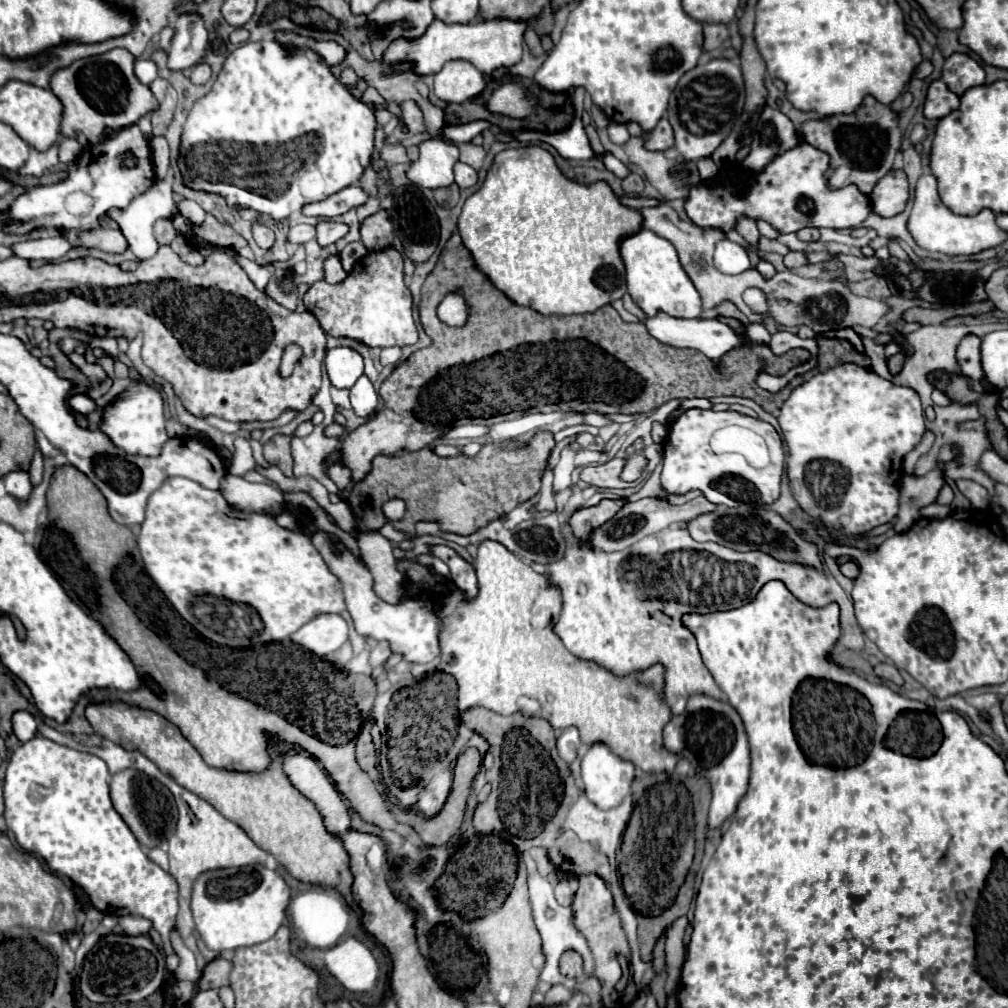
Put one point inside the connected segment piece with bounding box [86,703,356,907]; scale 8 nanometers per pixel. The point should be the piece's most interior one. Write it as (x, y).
(267, 804)

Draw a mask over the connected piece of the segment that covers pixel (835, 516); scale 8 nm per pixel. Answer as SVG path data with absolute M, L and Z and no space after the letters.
M842 363L816 373L810 381L792 389L790 397L780 407L778 423L790 453L788 477L792 495L810 517L846 535L866 533L896 517L900 497L896 479L902 471L902 455L912 451L926 431L924 409L914 389L896 385L856 363Z

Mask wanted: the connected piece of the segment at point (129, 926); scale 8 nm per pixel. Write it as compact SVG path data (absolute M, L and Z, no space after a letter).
M126 915L126 917L120 917L120 927L124 927L124 933L128 935L146 935L152 929L152 923L144 917Z

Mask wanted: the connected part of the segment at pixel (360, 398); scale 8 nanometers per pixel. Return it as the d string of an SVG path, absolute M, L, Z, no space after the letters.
M366 375L358 377L358 381L350 387L350 403L352 403L352 409L356 411L356 415L360 415L360 417L374 411L374 407L378 403L378 393L374 391L374 387Z

